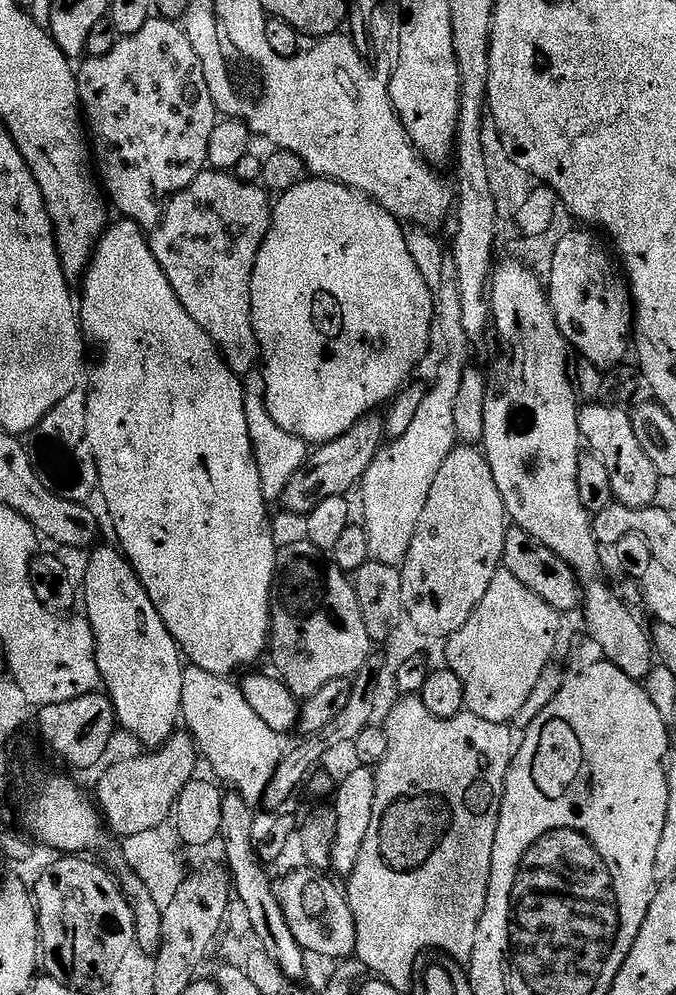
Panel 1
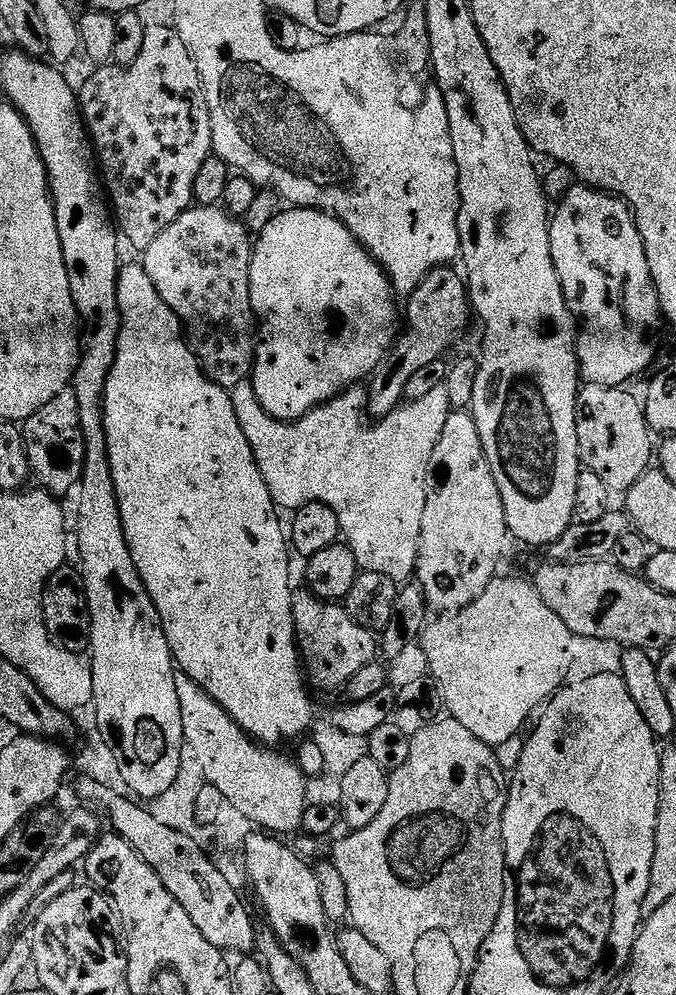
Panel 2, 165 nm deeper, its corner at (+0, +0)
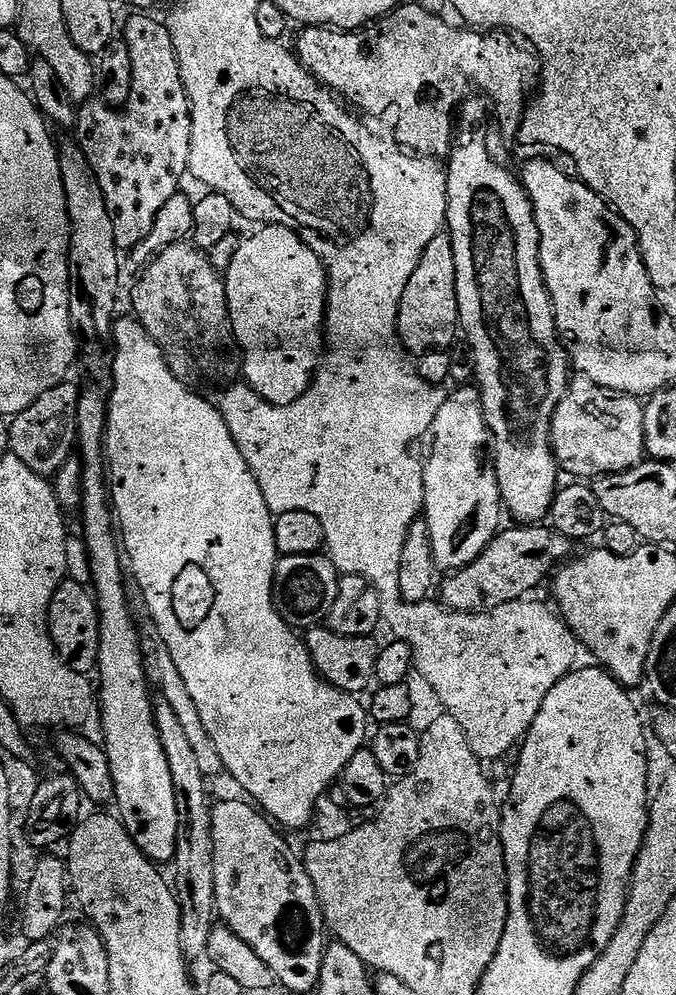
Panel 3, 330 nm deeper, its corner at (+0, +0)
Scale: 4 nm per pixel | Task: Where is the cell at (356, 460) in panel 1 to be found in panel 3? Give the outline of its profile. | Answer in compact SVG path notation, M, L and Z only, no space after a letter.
M441 234L430 242L403 298L401 331L409 349L448 350L462 332L460 302L456 289L456 254L452 237Z

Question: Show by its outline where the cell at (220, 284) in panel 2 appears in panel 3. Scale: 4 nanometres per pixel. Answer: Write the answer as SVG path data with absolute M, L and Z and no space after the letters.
M181 242L173 244L149 264L152 265L145 270L144 281L136 288L135 315L159 342L172 369L181 377L193 376L212 384L239 381L242 356L232 330L228 286L225 277L212 264L209 253L195 243Z

